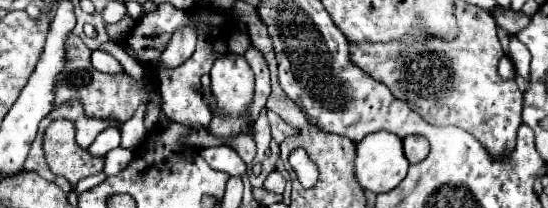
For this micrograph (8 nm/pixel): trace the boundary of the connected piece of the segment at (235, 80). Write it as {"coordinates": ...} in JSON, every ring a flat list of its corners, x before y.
{"coordinates":[[229,53,229,57,219,57,213,63,213,69,211,69,209,75,211,75,211,91,217,97,217,115,213,115,209,133,213,137,221,137,221,139,233,137,241,131,243,133,253,133,251,125,245,119,245,113,247,113,247,107,253,101,255,77,253,77,253,71,251,71,249,63,245,61,245,57,237,55,237,53]]}

